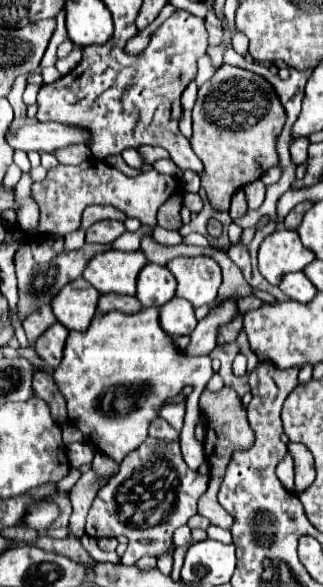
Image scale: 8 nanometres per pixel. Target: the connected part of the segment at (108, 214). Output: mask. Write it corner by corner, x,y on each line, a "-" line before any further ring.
89,205
85,211
83,211
83,219
81,219
81,231
87,231
87,227
91,227
93,223
97,221
103,221
103,219
117,219
117,221
125,221
125,213
121,213
119,209
111,207
111,205

